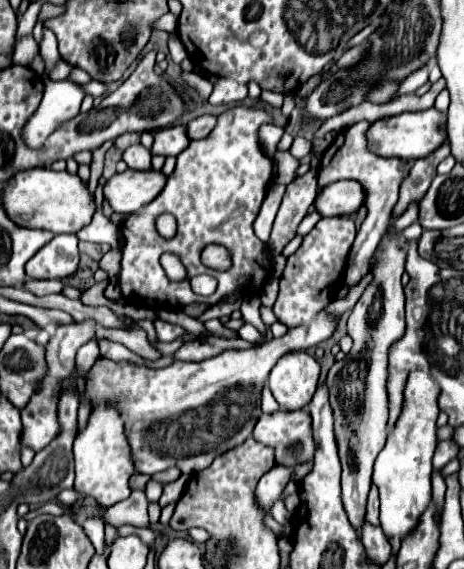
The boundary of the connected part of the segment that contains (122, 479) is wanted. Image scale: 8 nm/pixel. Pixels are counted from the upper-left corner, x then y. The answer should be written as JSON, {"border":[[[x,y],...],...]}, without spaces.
{"border":[[[101,408],[93,410],[87,428],[77,434],[73,444],[75,454],[75,490],[91,496],[97,504],[109,508],[125,498],[129,498],[129,476],[135,472],[131,448],[125,438],[123,420],[117,410]]]}

